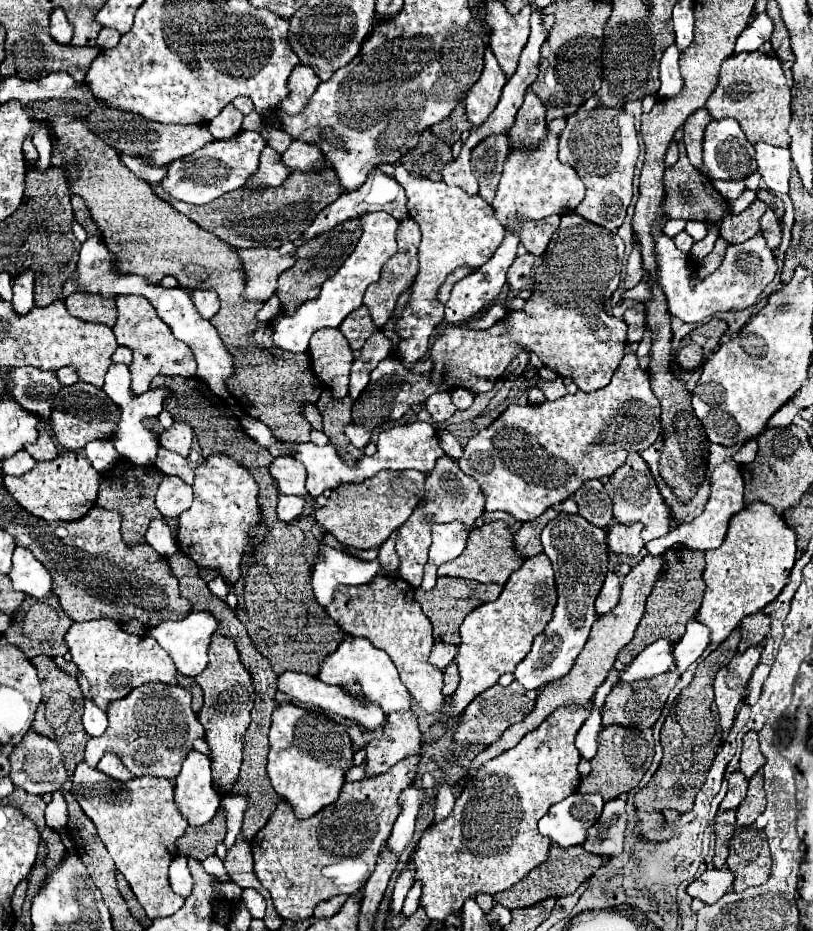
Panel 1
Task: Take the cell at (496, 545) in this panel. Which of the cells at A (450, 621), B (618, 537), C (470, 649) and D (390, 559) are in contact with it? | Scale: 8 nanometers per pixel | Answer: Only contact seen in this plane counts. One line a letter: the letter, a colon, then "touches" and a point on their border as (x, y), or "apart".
A: touches (471, 579)
B: apart
C: touches (513, 571)
D: apart

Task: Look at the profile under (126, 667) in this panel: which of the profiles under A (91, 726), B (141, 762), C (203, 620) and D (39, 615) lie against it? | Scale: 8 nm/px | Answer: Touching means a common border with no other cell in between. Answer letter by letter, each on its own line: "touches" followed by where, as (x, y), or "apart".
A: touches (96, 704)
B: touches (138, 686)
C: touches (165, 650)
D: touches (65, 641)

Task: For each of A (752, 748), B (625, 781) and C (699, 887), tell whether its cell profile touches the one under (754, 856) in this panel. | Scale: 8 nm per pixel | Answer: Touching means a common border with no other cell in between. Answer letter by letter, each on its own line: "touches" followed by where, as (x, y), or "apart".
A: apart
B: apart
C: touches (732, 875)

